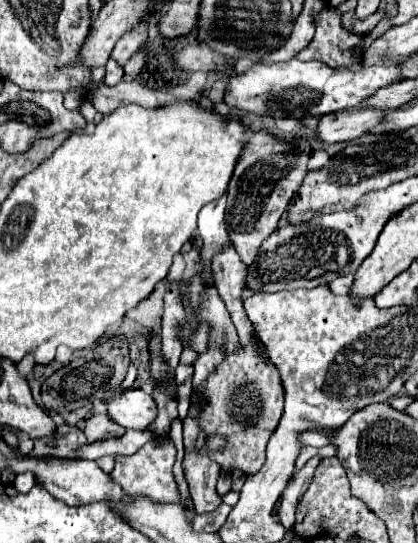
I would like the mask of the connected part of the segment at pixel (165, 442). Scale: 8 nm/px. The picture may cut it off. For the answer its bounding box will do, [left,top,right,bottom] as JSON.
[109,436,195,518]

